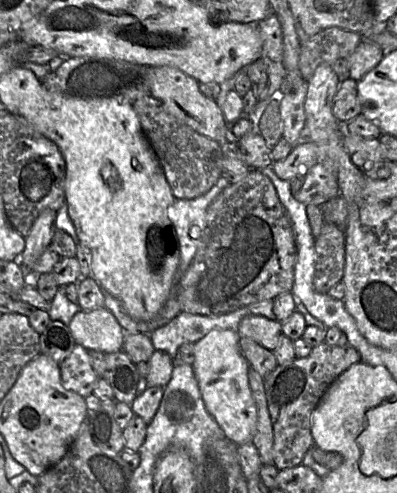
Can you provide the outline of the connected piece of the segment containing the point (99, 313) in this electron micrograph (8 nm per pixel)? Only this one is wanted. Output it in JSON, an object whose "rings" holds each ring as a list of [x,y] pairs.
{"rings":[[[106,308],[81,309],[73,316],[68,326],[76,344],[87,350],[109,354],[123,349],[126,333]]]}

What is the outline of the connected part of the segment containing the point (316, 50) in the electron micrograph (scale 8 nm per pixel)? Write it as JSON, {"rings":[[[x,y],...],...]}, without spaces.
{"rings":[[[329,27],[300,43],[299,70],[308,81],[321,63],[327,63],[339,82],[350,78],[349,59],[362,40],[361,35],[338,27]]]}

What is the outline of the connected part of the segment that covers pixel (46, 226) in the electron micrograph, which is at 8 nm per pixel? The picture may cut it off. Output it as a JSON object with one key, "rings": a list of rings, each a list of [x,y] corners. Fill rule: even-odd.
{"rings":[[[43,210],[37,217],[25,242],[25,248],[17,262],[26,271],[31,271],[45,249],[51,245],[57,211]]]}

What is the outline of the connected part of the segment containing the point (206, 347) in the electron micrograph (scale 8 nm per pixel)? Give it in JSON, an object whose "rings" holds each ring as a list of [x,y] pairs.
{"rings":[[[214,328],[194,343],[195,359],[192,363],[207,411],[224,431],[226,437],[237,445],[253,442],[257,425],[257,408],[248,378],[250,365],[241,351],[239,340],[240,336],[234,330]]]}

